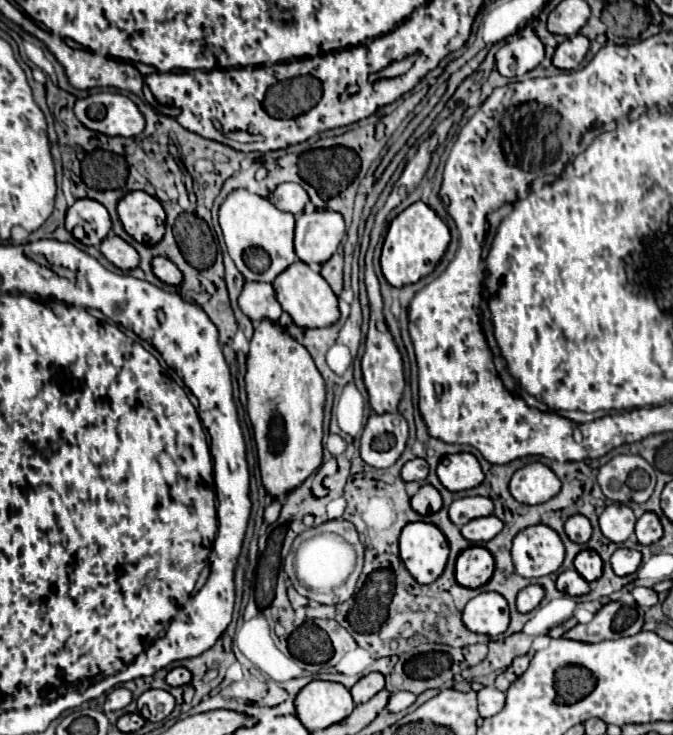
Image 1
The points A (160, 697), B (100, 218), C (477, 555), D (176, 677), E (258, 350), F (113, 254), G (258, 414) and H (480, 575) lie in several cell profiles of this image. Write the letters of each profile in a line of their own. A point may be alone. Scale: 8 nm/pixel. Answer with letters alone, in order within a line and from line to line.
A
B
C H
D
E G
F

